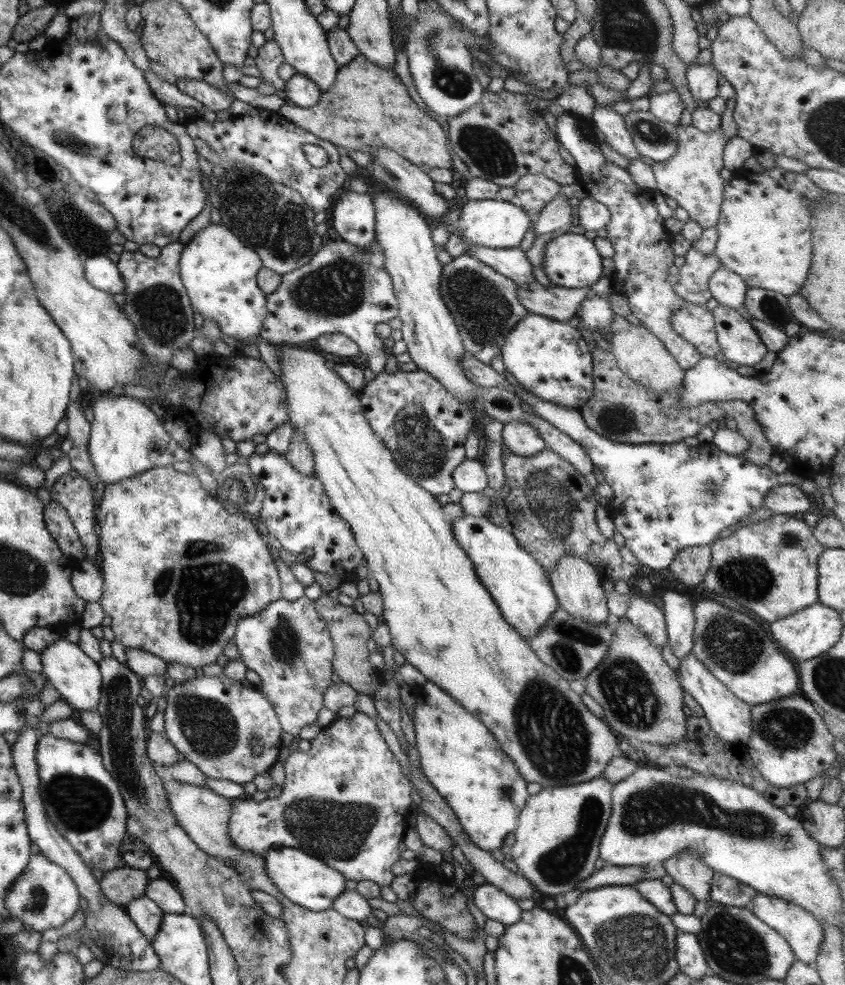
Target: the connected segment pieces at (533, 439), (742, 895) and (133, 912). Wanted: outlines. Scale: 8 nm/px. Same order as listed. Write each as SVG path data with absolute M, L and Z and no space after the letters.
M512 420L504 425L503 444L507 453L518 456L534 456L546 447L536 428L521 420Z
M715 872L709 898L714 904L749 908L757 893L753 888L742 884L739 880L725 875L723 872Z
M145 894L124 906L138 930L152 943L161 927L164 913Z

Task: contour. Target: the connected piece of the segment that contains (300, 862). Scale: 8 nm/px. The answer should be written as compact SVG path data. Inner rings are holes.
M277 847L265 856L266 872L286 898L312 912L332 909L334 901L346 891L347 878L323 860L310 856L304 848Z

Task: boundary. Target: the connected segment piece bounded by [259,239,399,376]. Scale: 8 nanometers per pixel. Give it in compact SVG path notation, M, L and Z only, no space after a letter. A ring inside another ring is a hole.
M326 240L308 264L281 275L281 283L272 294L266 294L268 315L260 329L259 338L272 344L302 344L314 342L323 334L340 333L353 340L360 352L367 354L367 365L374 376L384 372L386 359L383 338L378 334L379 327L396 318L398 303L394 294L393 280L385 267L385 256L379 242L374 240L367 249L348 246L346 241Z

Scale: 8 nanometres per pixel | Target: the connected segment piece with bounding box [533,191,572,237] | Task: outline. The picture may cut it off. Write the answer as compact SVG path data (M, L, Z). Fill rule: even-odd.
M560 193L539 212L534 223L535 236L542 236L562 230L566 232L572 226L568 198Z

